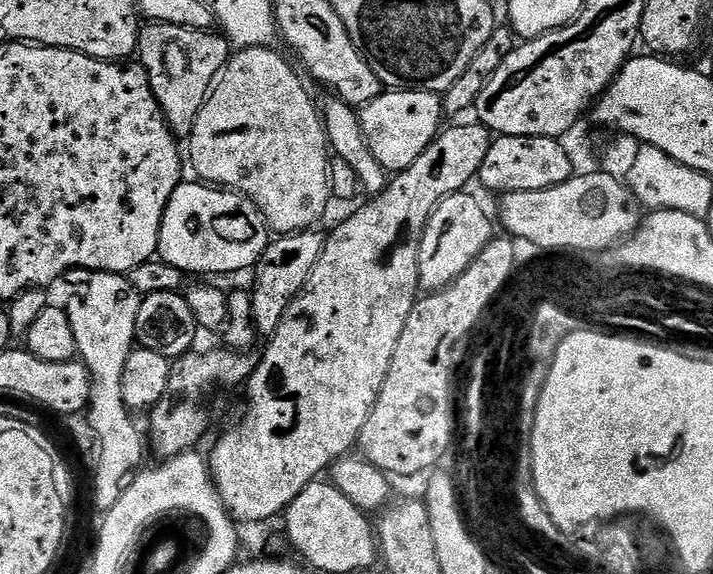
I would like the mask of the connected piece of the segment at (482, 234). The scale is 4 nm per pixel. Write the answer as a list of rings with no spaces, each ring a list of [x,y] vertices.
[[[465,190],[447,196],[424,227],[418,254],[421,289],[439,290],[454,283],[494,238],[492,220],[488,217],[487,210],[470,193],[471,191]]]

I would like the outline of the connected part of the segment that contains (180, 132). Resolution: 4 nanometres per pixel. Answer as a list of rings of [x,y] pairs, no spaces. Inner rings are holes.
[[[155,22],[145,23],[141,27],[138,62],[150,78],[154,98],[164,111],[168,129],[176,137],[191,137],[196,115],[208,101],[208,94],[216,82],[216,76],[224,68],[229,55],[228,41],[212,30],[179,28]]]

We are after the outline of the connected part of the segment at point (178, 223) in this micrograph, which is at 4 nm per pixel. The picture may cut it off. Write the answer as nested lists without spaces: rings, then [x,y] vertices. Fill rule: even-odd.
[[[182,182],[174,190],[160,227],[159,259],[186,274],[244,272],[255,269],[270,243],[270,229],[263,214],[238,192],[204,182]]]

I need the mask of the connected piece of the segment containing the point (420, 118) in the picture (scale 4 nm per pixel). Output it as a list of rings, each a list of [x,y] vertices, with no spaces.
[[[384,90],[378,98],[374,98],[369,104],[359,109],[362,134],[366,138],[366,146],[370,146],[370,154],[378,158],[378,162],[389,174],[395,174],[406,170],[418,157],[434,142],[434,138],[440,135],[442,125],[446,120],[443,99],[434,92],[409,92],[407,90]]]

